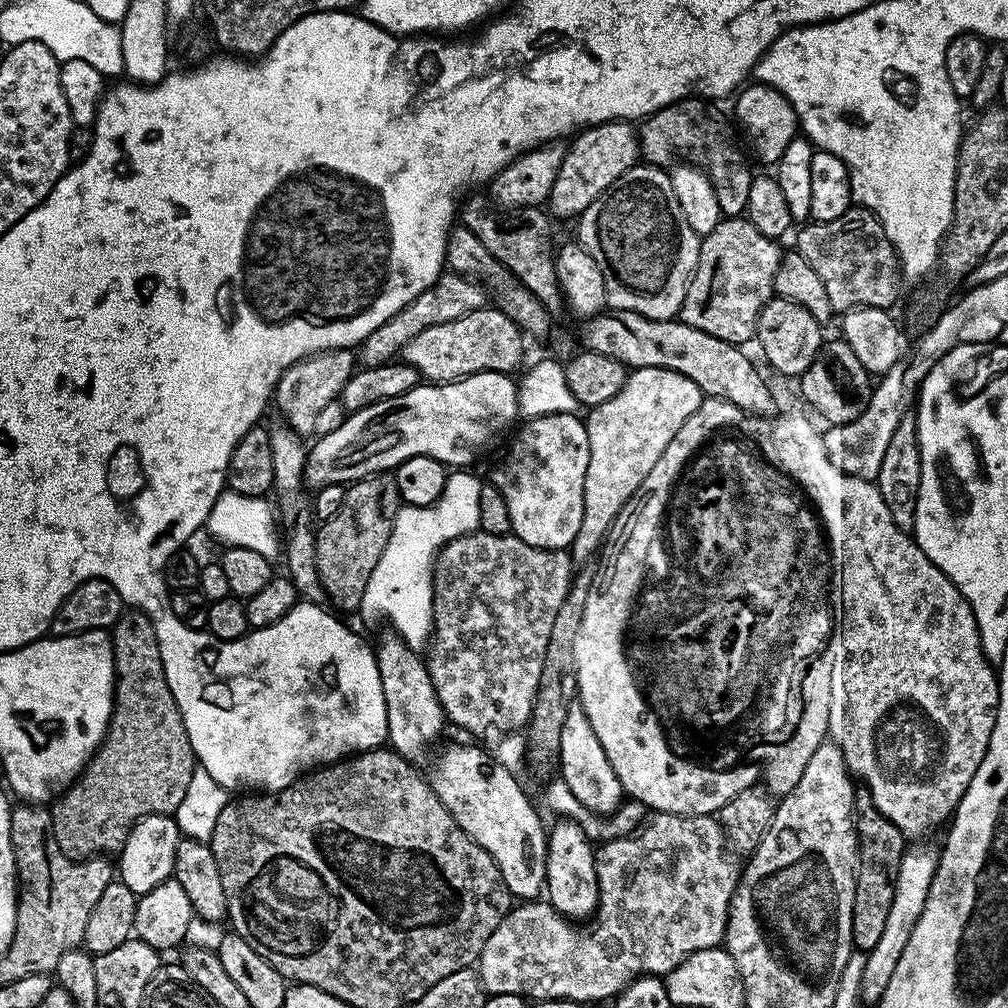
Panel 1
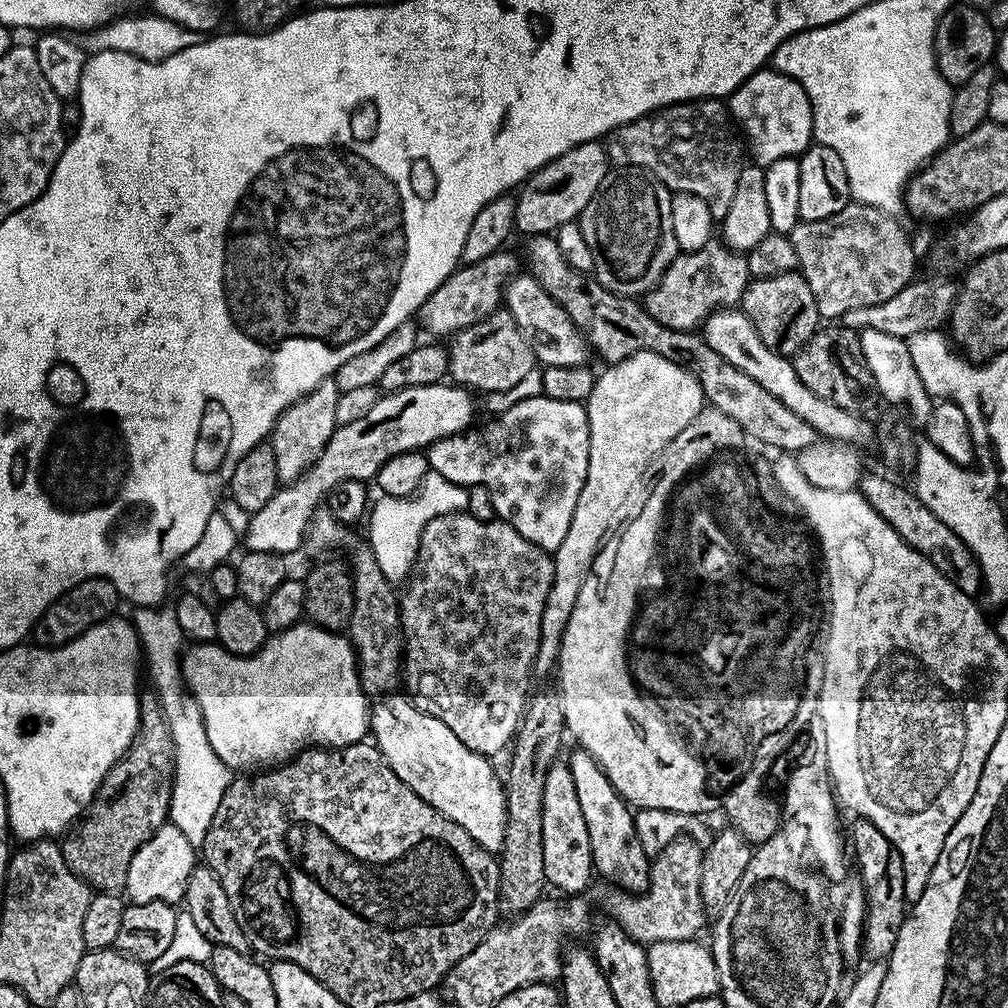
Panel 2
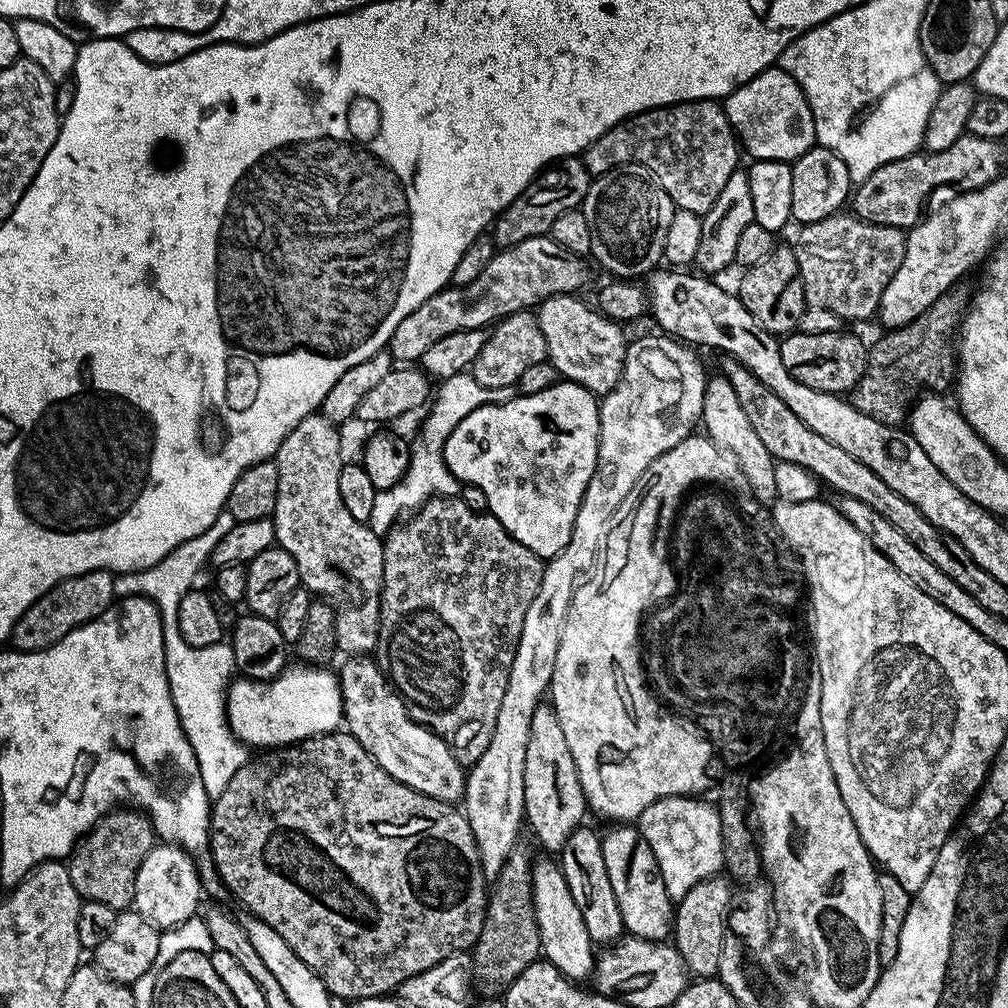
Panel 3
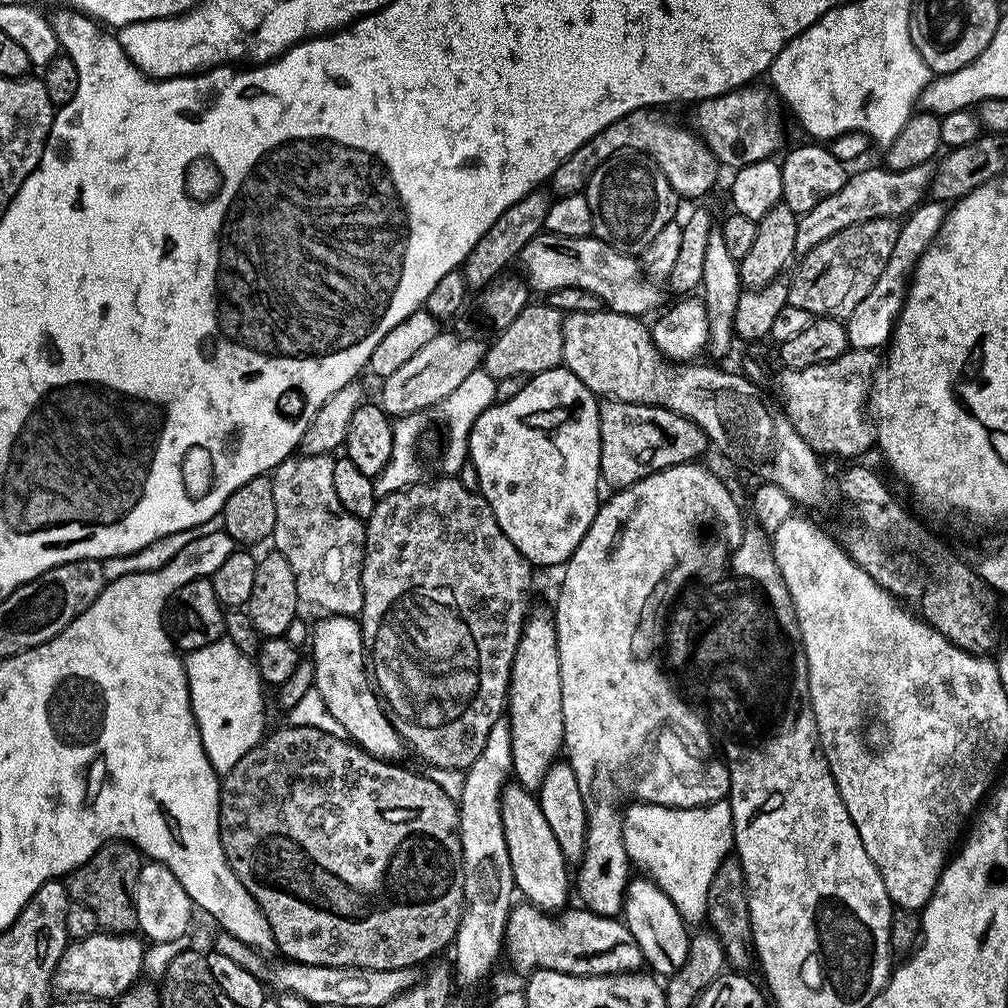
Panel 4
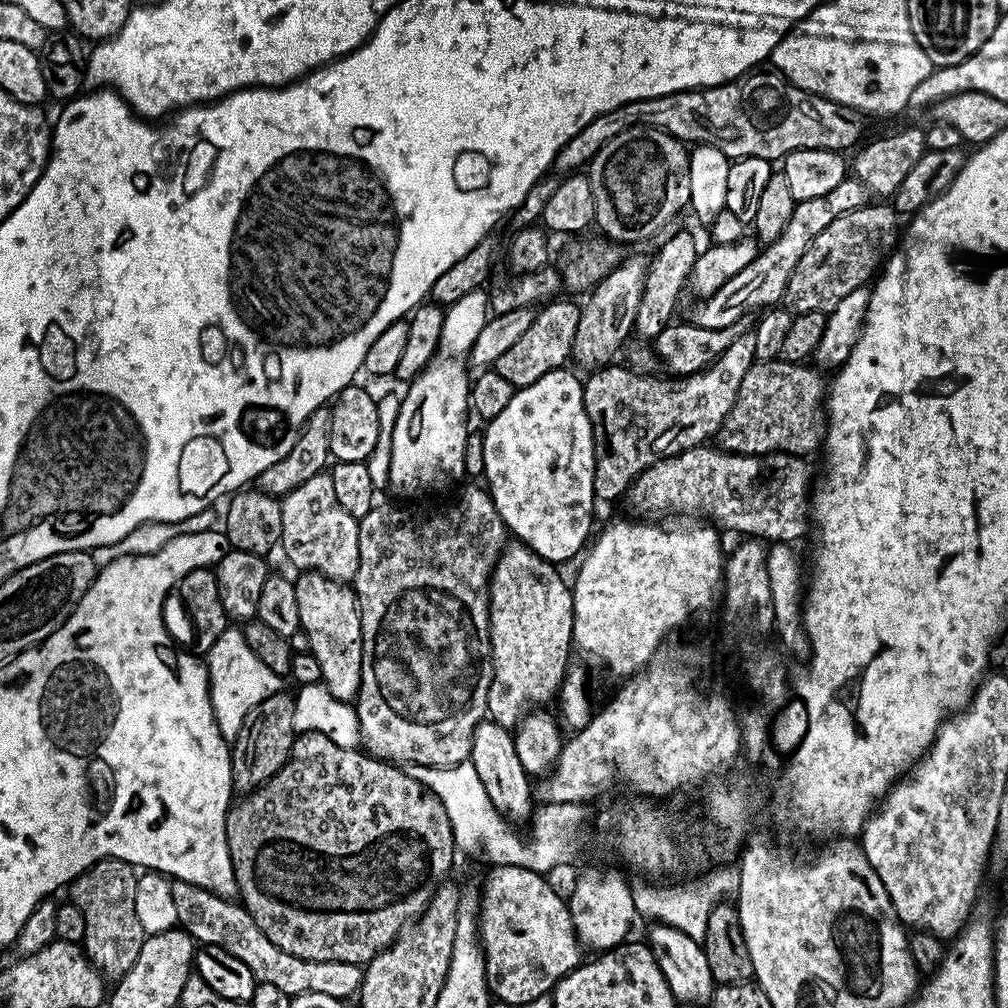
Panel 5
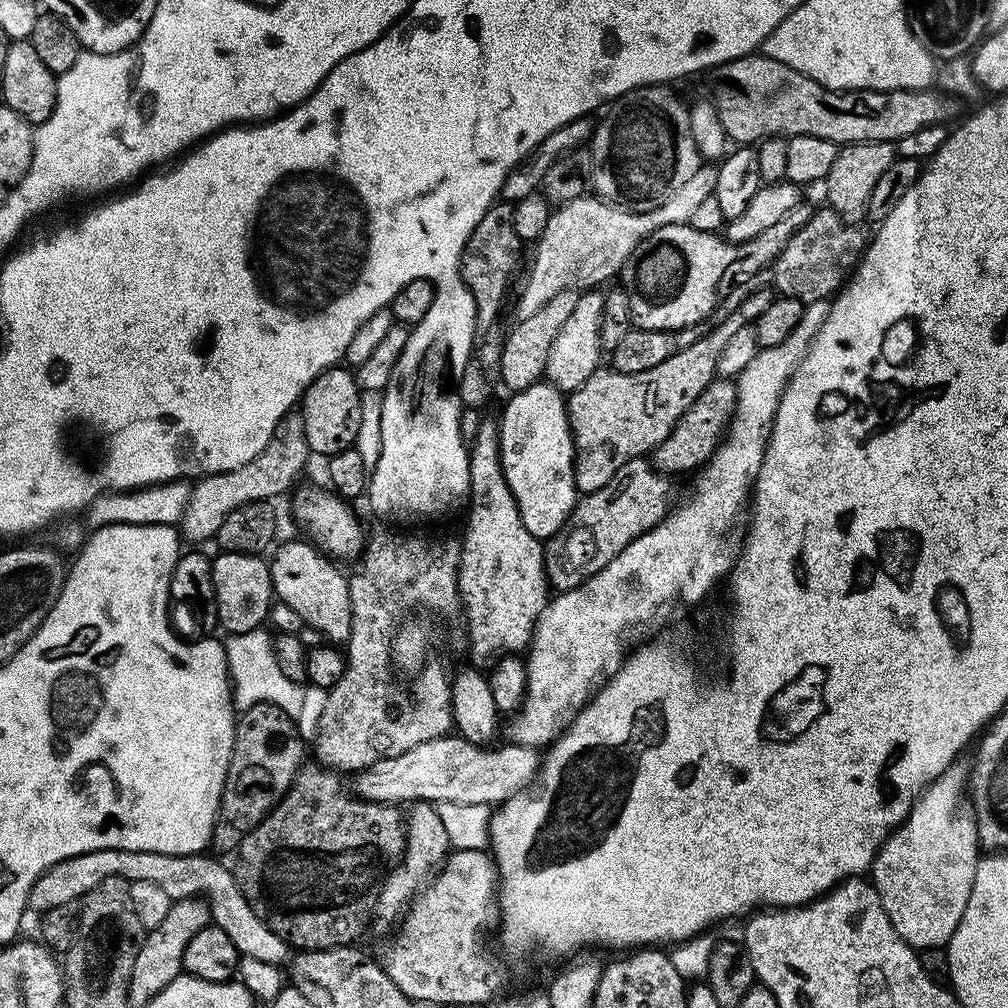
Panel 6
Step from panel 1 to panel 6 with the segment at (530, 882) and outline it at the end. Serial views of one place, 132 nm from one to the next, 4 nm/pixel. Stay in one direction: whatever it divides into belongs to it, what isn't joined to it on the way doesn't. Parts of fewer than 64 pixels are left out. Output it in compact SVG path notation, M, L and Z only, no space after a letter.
M288 540L270 556L272 591L279 603L302 614L305 626L318 630L325 641L343 645L350 638L352 629L348 576L340 573L315 543L304 540Z

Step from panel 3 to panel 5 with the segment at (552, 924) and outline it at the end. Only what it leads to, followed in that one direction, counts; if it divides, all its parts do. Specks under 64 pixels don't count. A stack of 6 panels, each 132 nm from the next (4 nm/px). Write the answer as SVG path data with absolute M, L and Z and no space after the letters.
M491 722L478 725L474 730L471 762L474 770L478 770L478 778L482 778L482 786L486 786L486 794L501 816L509 822L527 821L534 812L534 784L528 771L518 759L516 737L509 729Z

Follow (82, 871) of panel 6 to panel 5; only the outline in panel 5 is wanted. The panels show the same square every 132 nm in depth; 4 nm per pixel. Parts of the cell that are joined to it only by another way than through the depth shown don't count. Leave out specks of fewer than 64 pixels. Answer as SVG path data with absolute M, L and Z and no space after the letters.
M182 880L171 881L174 905L177 911L177 925L192 935L200 944L222 946L222 950L230 950L234 958L246 962L256 975L259 983L270 983L278 987L286 995L293 997L303 992L314 994L330 994L334 998L347 1001L348 996L355 997L364 983L364 968L350 962L314 962L294 958L294 954L286 954L286 950L278 950L262 930L250 918L243 904L227 896L219 896L202 886L194 886Z

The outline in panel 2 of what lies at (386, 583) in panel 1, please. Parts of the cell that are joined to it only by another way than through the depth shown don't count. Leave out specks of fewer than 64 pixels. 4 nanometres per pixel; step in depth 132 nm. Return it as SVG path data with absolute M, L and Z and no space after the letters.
M431 470L423 479L422 486L419 487L415 496L381 495L377 504L375 501L371 505L370 515L366 520L366 525L368 524L366 540L371 547L374 558L378 558L378 566L382 566L382 574L386 574L388 580L393 582L407 581L408 573L412 571L412 563L416 561L416 555L420 549L420 535L434 515L432 504L428 501L432 496L432 484L437 484L444 492L452 492L448 496L447 507L449 509L467 509L469 502L468 488L465 485L451 483L442 475Z

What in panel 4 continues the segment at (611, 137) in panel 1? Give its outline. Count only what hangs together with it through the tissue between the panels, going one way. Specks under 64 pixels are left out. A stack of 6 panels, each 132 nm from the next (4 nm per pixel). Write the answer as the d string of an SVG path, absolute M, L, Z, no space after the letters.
M543 191L531 192L518 202L514 202L514 206L510 206L504 211L498 218L498 222L494 222L494 226L490 226L486 235L474 245L472 253L470 253L462 268L464 277L468 279L469 289L483 290L487 288L493 280L497 279L507 269L504 267L511 260L513 263L519 257L520 251L526 246L526 242L530 242L530 238L534 238L539 232L544 231L546 210L550 210L552 200L549 193Z

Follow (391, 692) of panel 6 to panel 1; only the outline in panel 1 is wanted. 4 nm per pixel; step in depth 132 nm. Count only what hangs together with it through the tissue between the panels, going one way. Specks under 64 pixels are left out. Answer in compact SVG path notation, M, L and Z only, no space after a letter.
M481 530L468 533L467 536L454 538L447 546L440 549L436 556L436 565L432 568L432 634L426 648L428 673L434 682L438 702L444 707L445 717L460 728L465 728L472 736L496 736L515 733L527 725L532 716L534 698L538 690L538 678L542 674L542 662L546 658L546 646L550 642L550 630L554 627L554 618L562 598L566 598L574 575L574 561L562 548L535 548L522 542L511 534L495 536Z

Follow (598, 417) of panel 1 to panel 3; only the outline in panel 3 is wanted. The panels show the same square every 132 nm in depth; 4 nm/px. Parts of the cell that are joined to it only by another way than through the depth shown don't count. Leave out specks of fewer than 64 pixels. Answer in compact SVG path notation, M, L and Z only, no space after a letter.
M667 334L655 335L640 336L629 343L620 381L612 392L607 392L599 401L598 462L590 478L590 486L586 486L586 494L582 494L582 506L578 506L578 518L574 518L570 542L566 542L564 549L544 565L542 586L538 586L538 594L534 594L534 602L530 602L530 610L526 610L526 618L522 621L522 634L518 638L514 662L510 666L506 694L502 694L502 706L498 706L498 719L494 721L494 734L490 734L490 746L486 746L482 758L478 758L478 762L470 765L466 772L462 811L470 822L484 878L489 882L495 881L506 858L510 858L510 854L518 847L519 840L516 839L520 836L520 824L522 828L525 823L524 775L526 745L530 743L530 721L534 718L534 710L552 687L554 662L558 659L558 646L562 642L562 626L566 626L566 614L576 593L576 585L581 583L582 577L595 562L596 551L605 536L606 522L625 501L626 494L633 490L638 478L646 473L650 462L654 462L662 454L666 454L666 450L678 446L678 442L693 435L695 428L692 427L701 423L706 373L704 374L699 358L692 353L695 351L689 345Z

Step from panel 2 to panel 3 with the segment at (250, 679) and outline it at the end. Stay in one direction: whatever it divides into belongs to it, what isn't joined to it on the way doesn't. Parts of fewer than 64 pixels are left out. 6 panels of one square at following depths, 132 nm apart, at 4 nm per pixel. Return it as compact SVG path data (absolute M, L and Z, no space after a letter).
M296 662L273 680L233 679L226 689L226 715L232 735L245 746L271 750L337 731L344 718L344 703L337 673L328 670Z

